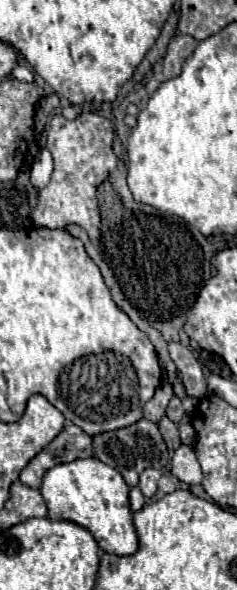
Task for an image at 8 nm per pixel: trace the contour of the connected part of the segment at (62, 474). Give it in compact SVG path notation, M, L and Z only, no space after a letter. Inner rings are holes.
M98 458L74 460L50 468L44 474L40 492L46 500L50 520L68 520L86 528L104 552L128 556L138 550L138 536L128 502L130 488L120 472L102 464Z

